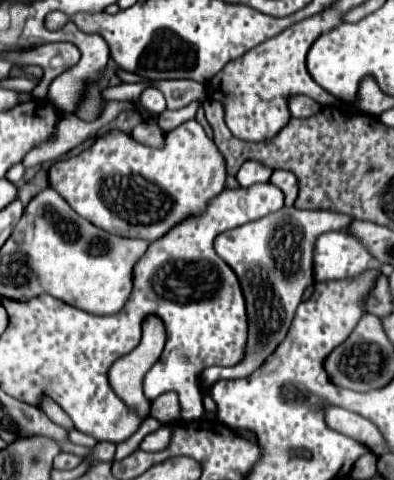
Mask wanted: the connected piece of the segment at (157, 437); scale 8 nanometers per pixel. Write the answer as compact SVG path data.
M163 424L159 430L145 436L145 440L141 442L141 450L145 450L145 452L161 452L161 450L165 450L169 446L169 442L171 442L171 426Z

